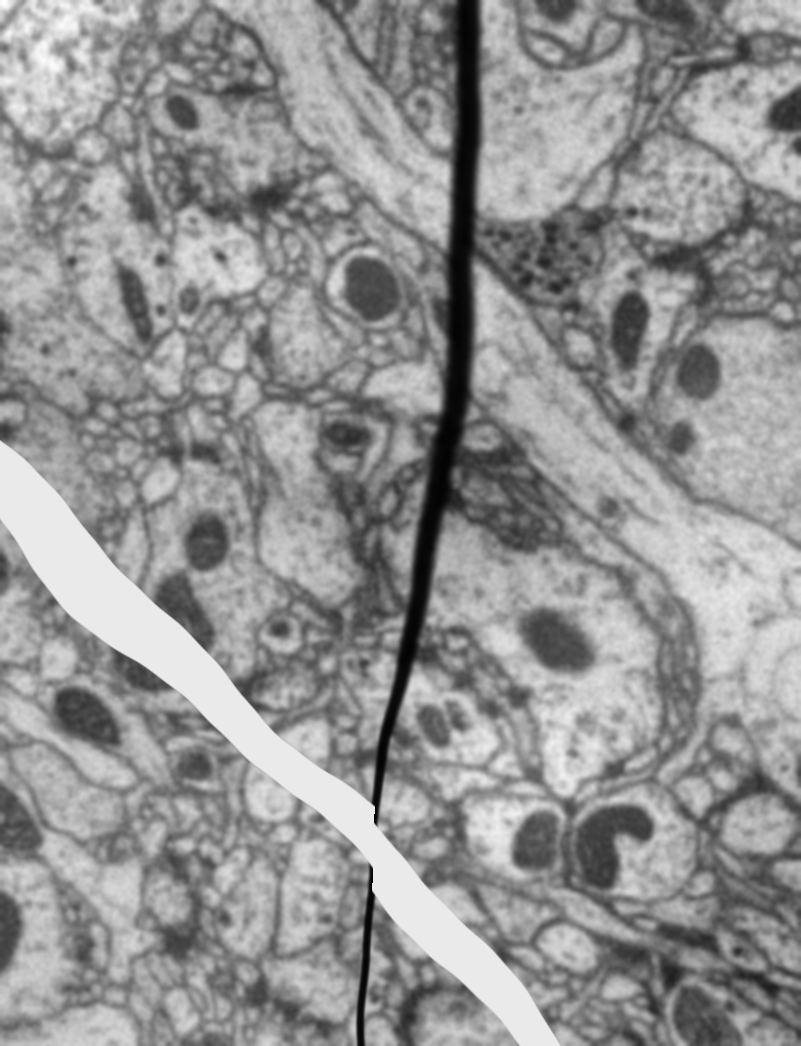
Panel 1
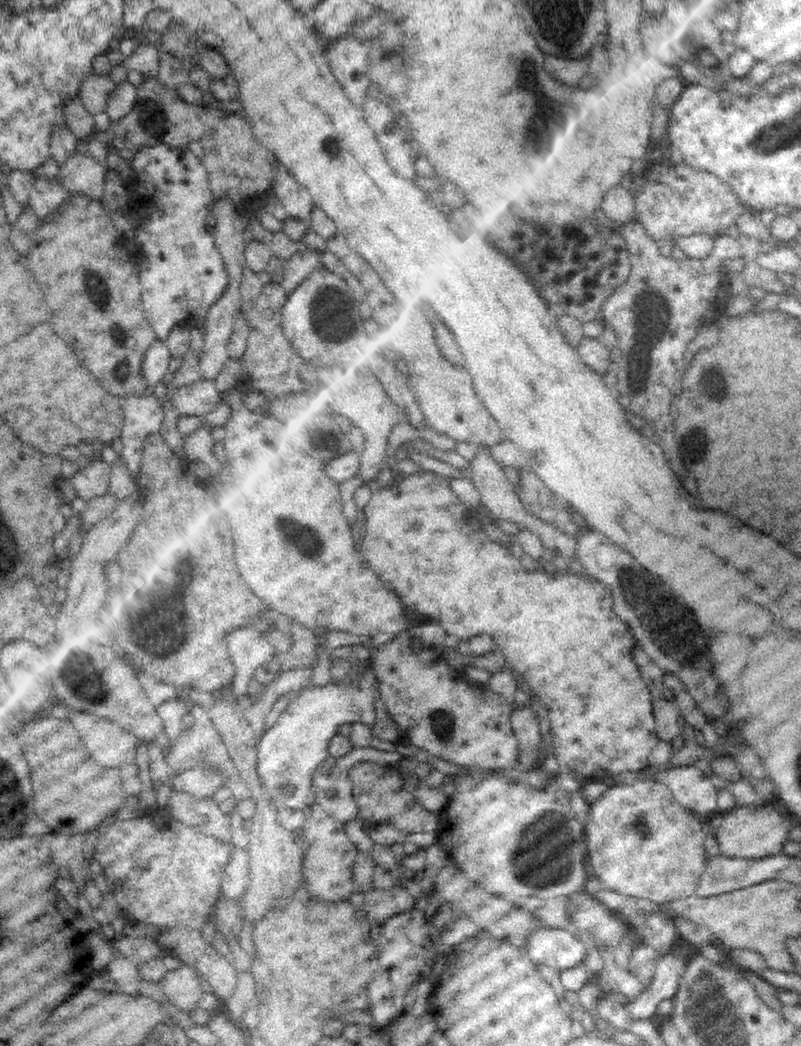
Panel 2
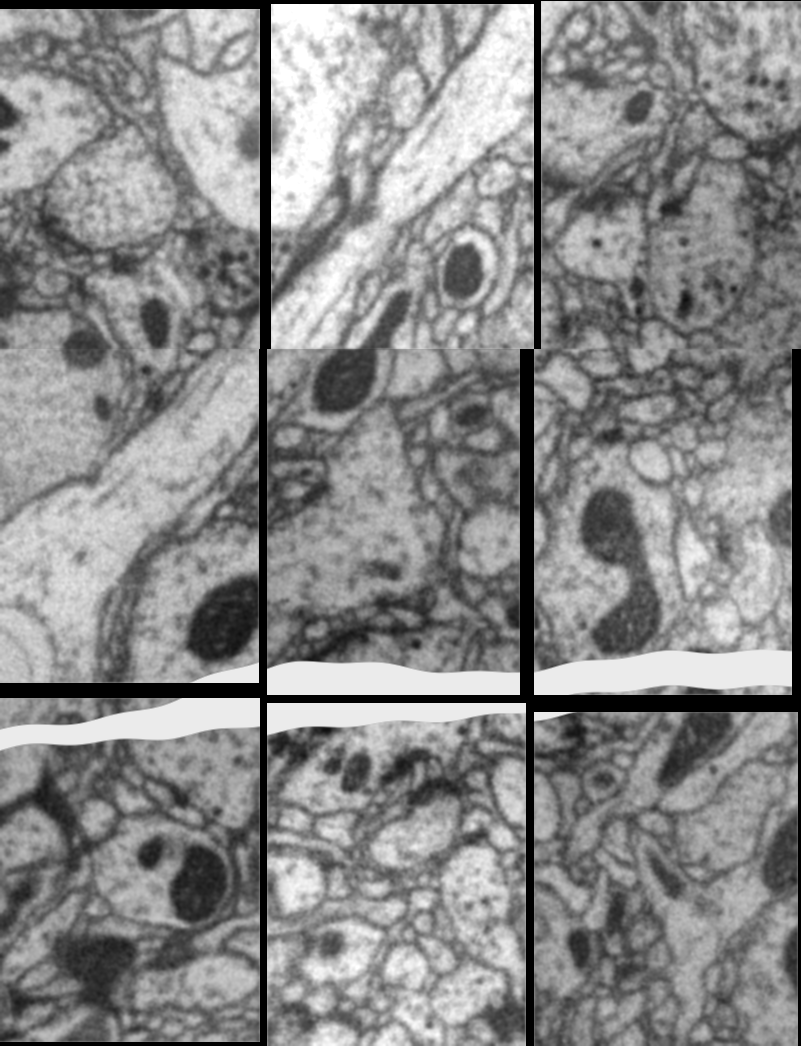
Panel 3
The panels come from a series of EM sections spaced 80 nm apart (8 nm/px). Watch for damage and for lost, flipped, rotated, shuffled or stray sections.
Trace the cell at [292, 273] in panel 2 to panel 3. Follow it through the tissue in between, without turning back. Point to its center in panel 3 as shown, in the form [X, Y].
[487, 215]

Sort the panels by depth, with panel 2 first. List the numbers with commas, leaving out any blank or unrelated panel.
2, 1, 3

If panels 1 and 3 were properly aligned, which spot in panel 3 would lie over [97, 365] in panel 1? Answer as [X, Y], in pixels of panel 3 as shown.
[710, 352]

